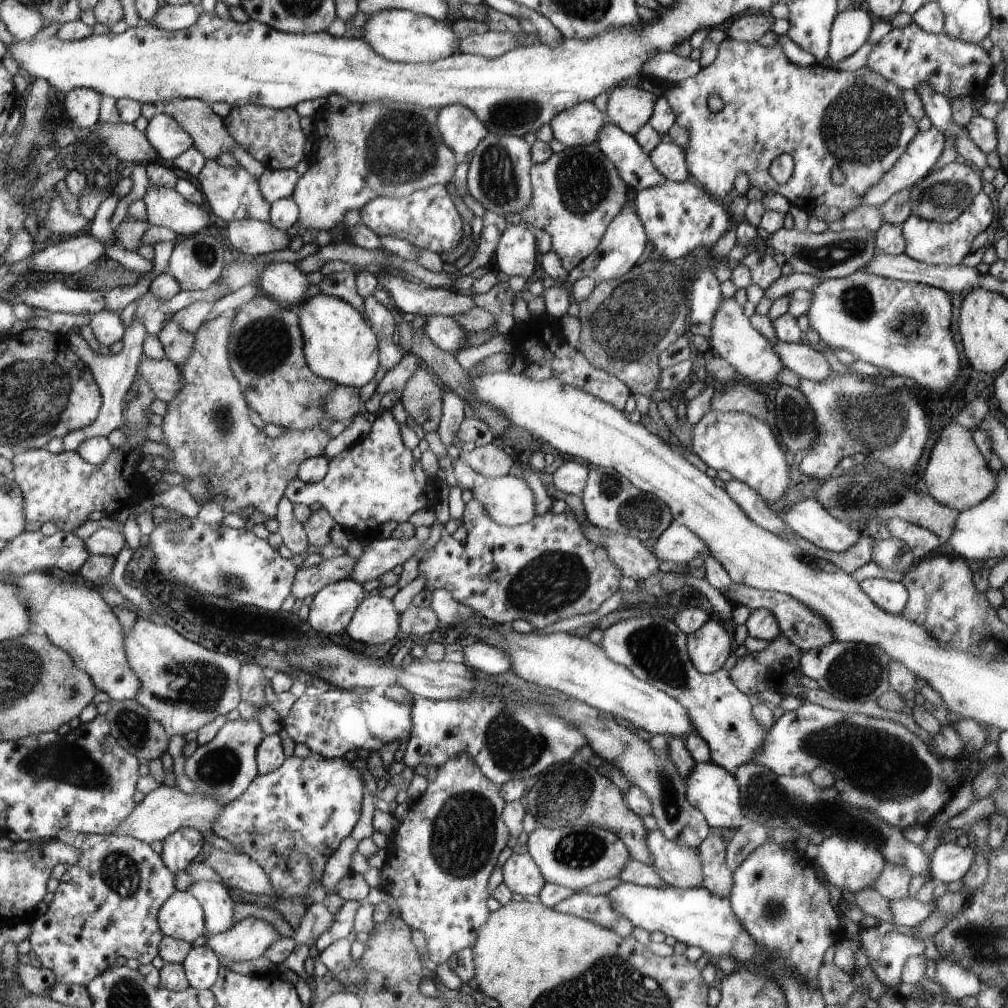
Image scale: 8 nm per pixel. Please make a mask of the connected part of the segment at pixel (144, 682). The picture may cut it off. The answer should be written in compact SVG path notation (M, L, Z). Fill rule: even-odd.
M138 616L133 626L124 631L125 652L128 654L129 664L141 680L141 691L134 700L148 710L151 718L164 728L169 737L198 731L206 724L213 723L220 714L228 714L240 704L241 688L238 688L240 662L233 655L206 650L200 644L174 632L172 628L159 626L153 618L148 620Z

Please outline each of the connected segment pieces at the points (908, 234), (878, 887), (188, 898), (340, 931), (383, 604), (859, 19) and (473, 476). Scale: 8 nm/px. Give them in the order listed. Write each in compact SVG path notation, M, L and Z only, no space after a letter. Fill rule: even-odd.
M983 191L976 194L972 205L966 208L954 222L940 223L911 214L901 226L905 239L905 254L913 260L930 265L962 265L965 257L972 254L971 246L974 239L990 227L992 220L994 220L993 204Z
M888 862L882 870L882 875L874 882L873 888L888 901L903 900L909 897L908 889L912 879L908 868Z
M174 892L161 908L157 920L165 937L188 943L203 936L206 929L204 906L188 892Z
M355 901L344 902L342 908L338 910L338 914L334 916L332 926L326 932L320 934L320 938L316 940L315 946L318 947L319 952L326 950L330 944L348 937L354 927L353 924L357 910L363 903Z
M375 592L367 595L347 629L348 638L358 644L384 644L398 634L398 612L393 600Z
M849 6L838 14L832 24L827 53L832 62L840 62L859 50L872 34L872 18L866 10Z
M456 458L453 465L454 474L458 485L462 490L470 490L476 500L481 501L482 505L488 510L490 517L497 524L508 527L520 526L529 523L537 516L536 494L523 478L515 478L507 475L499 478L484 477L481 473L476 473L462 458Z

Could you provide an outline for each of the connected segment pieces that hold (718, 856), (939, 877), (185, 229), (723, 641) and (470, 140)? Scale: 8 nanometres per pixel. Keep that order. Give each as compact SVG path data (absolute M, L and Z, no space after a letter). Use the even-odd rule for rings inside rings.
M716 834L710 835L698 848L698 854L702 860L704 888L730 900L734 876L732 870L726 866L727 842L725 838Z
M955 842L941 843L930 857L932 876L937 884L949 885L962 879L976 856L974 846L962 848Z
M150 184L142 200L147 207L150 226L174 230L180 238L212 231L208 208L186 200L176 189Z
M710 619L702 628L689 635L689 656L701 673L710 675L722 669L732 652L732 636L724 622Z
M466 106L443 107L437 122L445 144L462 156L475 151L490 134L481 118Z

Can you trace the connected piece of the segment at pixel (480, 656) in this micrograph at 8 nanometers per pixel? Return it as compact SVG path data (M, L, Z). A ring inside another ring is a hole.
M474 642L470 646L464 647L464 665L471 667L471 670L478 670L478 672L484 672L488 676L498 676L498 674L504 674L512 668L512 662L510 662L510 656L500 650L500 648L494 648L494 646L488 646L480 642Z

